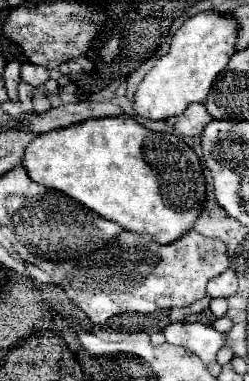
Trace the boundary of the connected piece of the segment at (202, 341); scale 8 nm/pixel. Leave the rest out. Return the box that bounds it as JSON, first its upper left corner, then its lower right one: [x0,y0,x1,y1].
[162,323,226,365]

